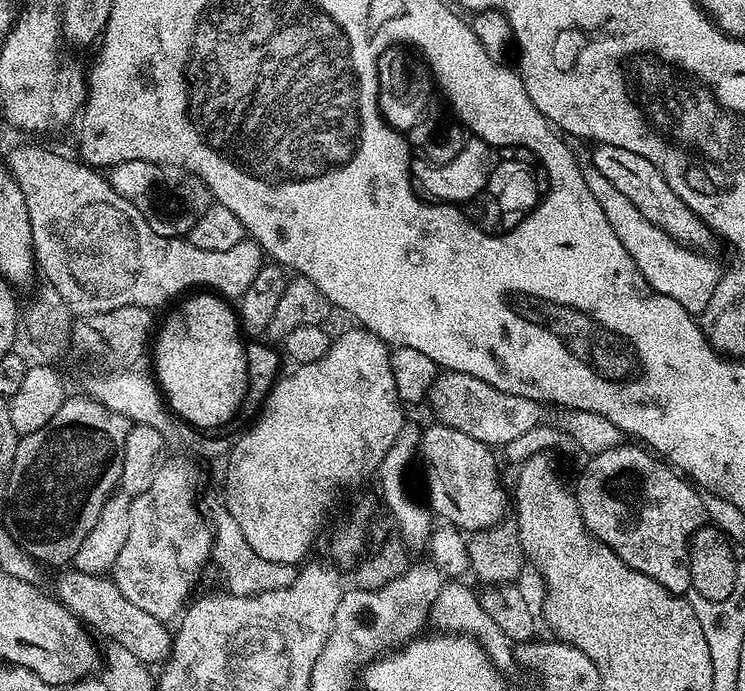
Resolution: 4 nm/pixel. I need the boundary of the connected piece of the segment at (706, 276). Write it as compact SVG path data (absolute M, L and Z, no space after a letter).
M589 167L584 177L586 186L590 186L590 194L594 194L598 206L602 206L602 214L606 214L606 222L610 222L610 230L618 234L618 242L622 242L622 246L626 246L626 254L634 258L634 266L638 266L644 283L648 284L653 292L666 294L666 298L674 298L674 302L679 302L686 311L703 314L720 280L721 269L716 269L704 257L707 255L703 251L679 244L677 240L670 238L670 234L666 234L666 230L658 230L654 222L646 222L646 218L642 218L638 211L638 206L634 206L634 202L630 202L630 198L626 198L622 190L602 178L596 168Z

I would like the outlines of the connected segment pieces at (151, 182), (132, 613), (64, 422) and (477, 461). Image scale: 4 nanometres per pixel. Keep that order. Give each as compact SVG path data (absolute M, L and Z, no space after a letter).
M122 162L110 170L112 188L126 202L138 206L138 210L150 222L154 234L162 234L173 238L187 237L192 227L206 214L206 210L213 204L212 191L192 172L180 172L178 178L168 176L169 169L154 162Z
M72 570L61 571L64 573L57 578L54 596L81 624L91 629L97 637L104 636L105 641L112 641L117 643L118 646L122 646L123 649L130 650L131 654L134 654L144 664L149 666L158 664L160 666L165 663L172 652L173 638L173 633L165 621L158 620L152 614L146 614L146 610L134 606L134 602L129 602L127 598L123 597L122 592L118 590L116 584L110 578L105 578L103 575L91 576L79 570L68 571Z
M81 394L81 396L69 395L62 402L58 414L54 414L54 418L50 418L50 422L46 422L46 426L42 426L42 430L34 430L30 434L19 437L17 449L14 453L12 473L8 480L7 507L2 512L2 520L7 525L9 534L20 544L21 550L44 566L48 566L48 564L68 566L71 565L68 564L71 560L73 563L79 557L82 542L86 542L86 534L90 534L90 530L94 530L94 522L98 522L98 518L102 514L102 506L106 506L106 502L111 498L113 492L120 487L122 458L126 450L126 434L129 427L130 422L122 414L110 410L106 405L92 399L91 396L87 394Z
M432 422L427 429L423 429L420 437L419 459L424 460L424 484L428 487L426 503L437 517L441 516L441 521L453 524L455 528L463 530L465 533L480 532L483 528L489 528L505 519L507 510L510 508L510 496L504 493L504 488L500 485L500 472L496 469L496 456L491 447L478 438L470 438L470 434L462 434L462 430L454 430L450 426L439 422Z

